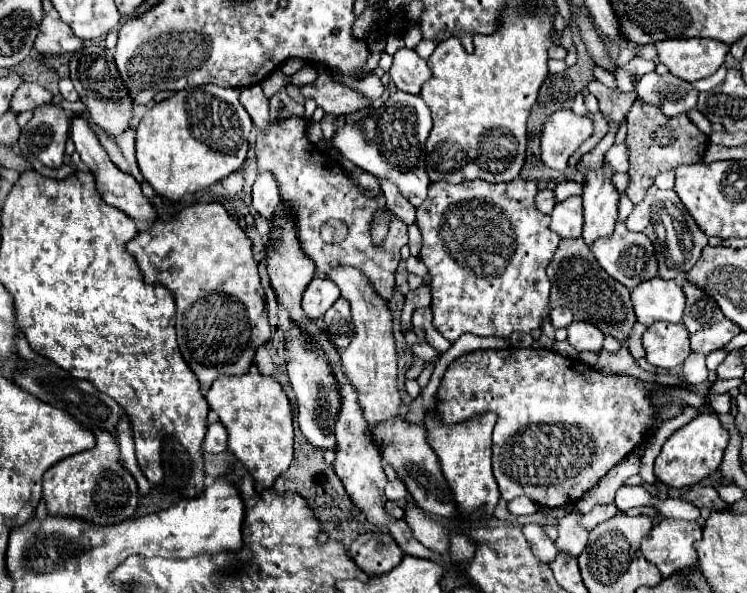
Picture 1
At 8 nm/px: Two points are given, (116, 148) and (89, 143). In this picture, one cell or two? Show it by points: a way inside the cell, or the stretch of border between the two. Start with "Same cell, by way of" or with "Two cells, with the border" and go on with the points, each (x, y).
Two cells, with the border (94, 127), (93, 130), (100, 138), (100, 143), (110, 156), (110, 159), (123, 172), (129, 173), (141, 184)

